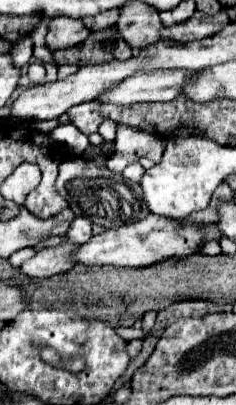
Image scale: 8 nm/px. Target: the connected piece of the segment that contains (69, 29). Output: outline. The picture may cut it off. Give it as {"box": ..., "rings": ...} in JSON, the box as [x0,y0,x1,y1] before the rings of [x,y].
{"box":[47,17,87,51],"rings":[[[53,17],[49,21],[49,33],[47,33],[47,47],[49,51],[57,49],[69,49],[87,39],[87,27],[81,19],[71,17]]]}

